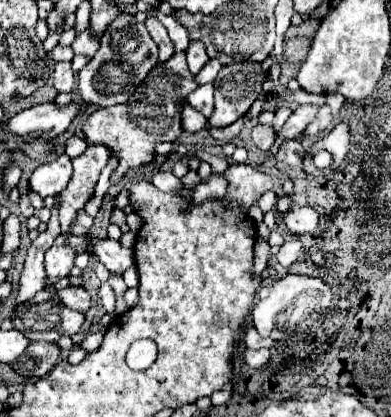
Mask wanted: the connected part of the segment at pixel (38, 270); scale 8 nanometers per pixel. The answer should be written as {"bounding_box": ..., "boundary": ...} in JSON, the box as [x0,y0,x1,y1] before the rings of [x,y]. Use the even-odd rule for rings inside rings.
{"bounding_box":[17,195,61,303],"boundary":[[[61,195],[55,197],[55,205],[51,209],[51,219],[47,223],[47,231],[39,233],[39,237],[31,243],[27,249],[25,267],[21,271],[19,279],[19,291],[17,291],[17,303],[29,301],[35,293],[39,293],[45,287],[45,265],[43,255],[53,245],[57,235],[61,235],[61,223],[59,223],[59,207],[61,207]]]}

